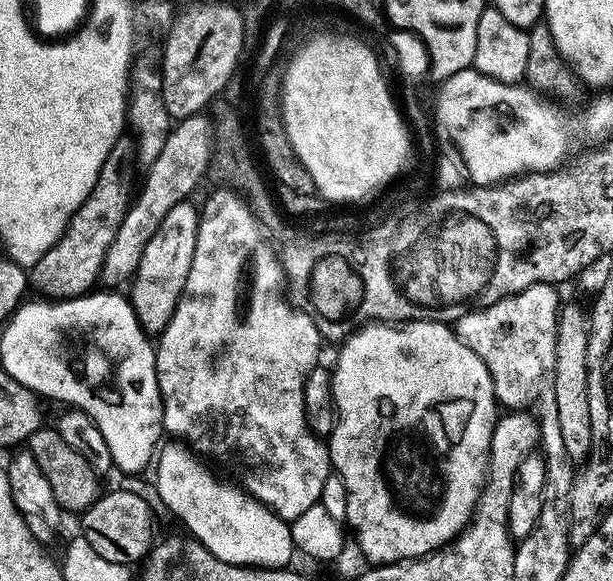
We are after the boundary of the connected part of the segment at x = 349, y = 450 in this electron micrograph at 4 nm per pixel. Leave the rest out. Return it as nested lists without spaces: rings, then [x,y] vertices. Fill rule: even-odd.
[[[403,321],[396,326],[371,327],[366,329],[366,333],[360,333],[354,336],[354,341],[346,344],[345,351],[340,351],[334,358],[332,372],[330,374],[330,386],[332,387],[332,399],[334,400],[334,430],[328,434],[328,448],[330,451],[330,463],[333,472],[340,479],[344,479],[344,487],[348,487],[348,515],[345,524],[350,525],[354,532],[354,537],[358,540],[358,549],[367,557],[367,562],[374,565],[391,565],[397,561],[412,561],[416,557],[427,557],[435,549],[441,549],[444,545],[449,545],[467,525],[470,524],[474,516],[474,508],[478,505],[478,499],[482,496],[482,486],[486,484],[486,470],[490,468],[490,444],[492,443],[492,431],[494,424],[497,423],[500,416],[500,406],[498,400],[494,398],[494,388],[492,387],[492,375],[488,375],[488,367],[484,367],[484,359],[472,351],[472,347],[465,345],[457,332],[445,321]]]

